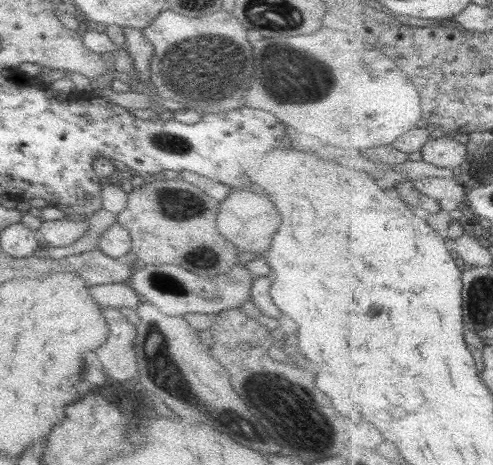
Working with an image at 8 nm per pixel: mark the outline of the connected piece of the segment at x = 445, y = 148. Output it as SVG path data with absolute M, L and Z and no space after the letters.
M451 136L430 139L421 152L423 160L441 168L457 168L465 164L470 150Z

